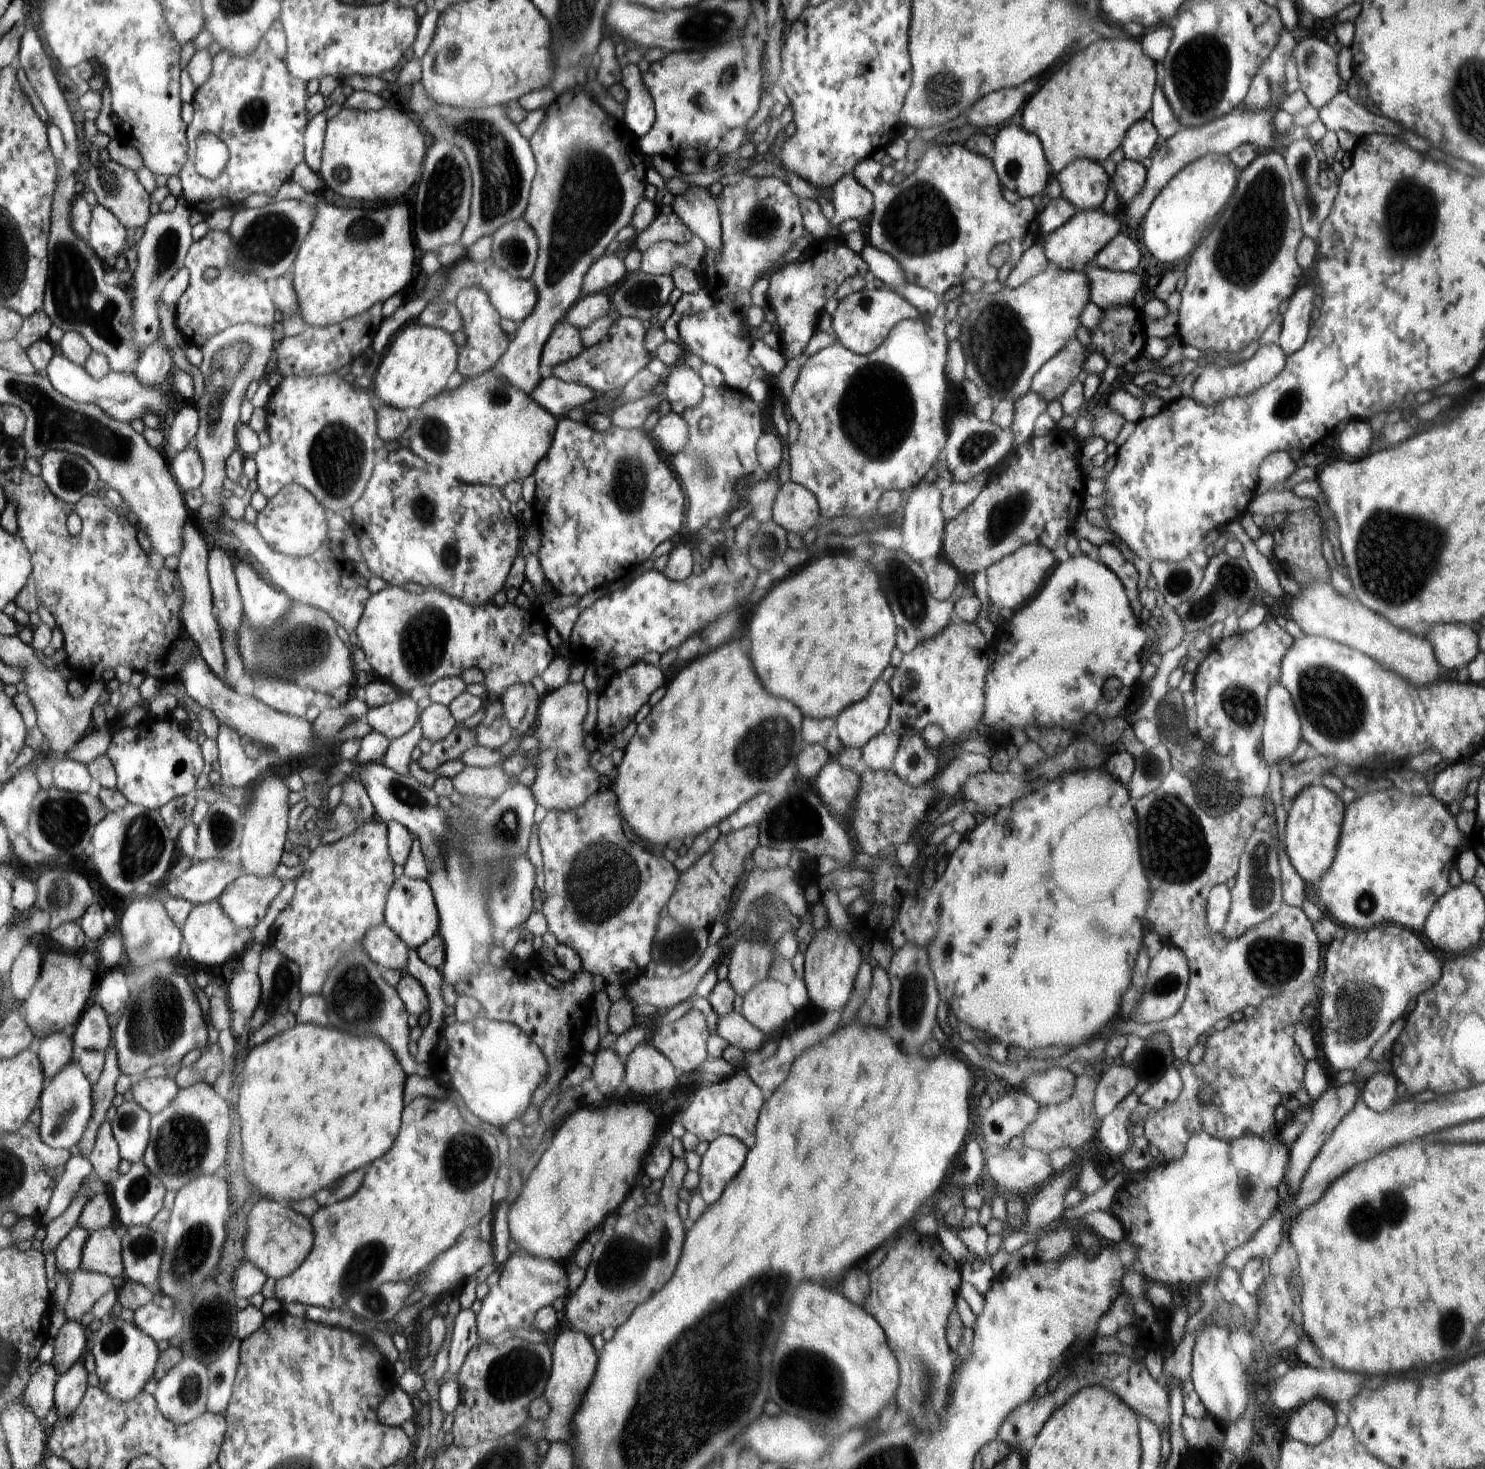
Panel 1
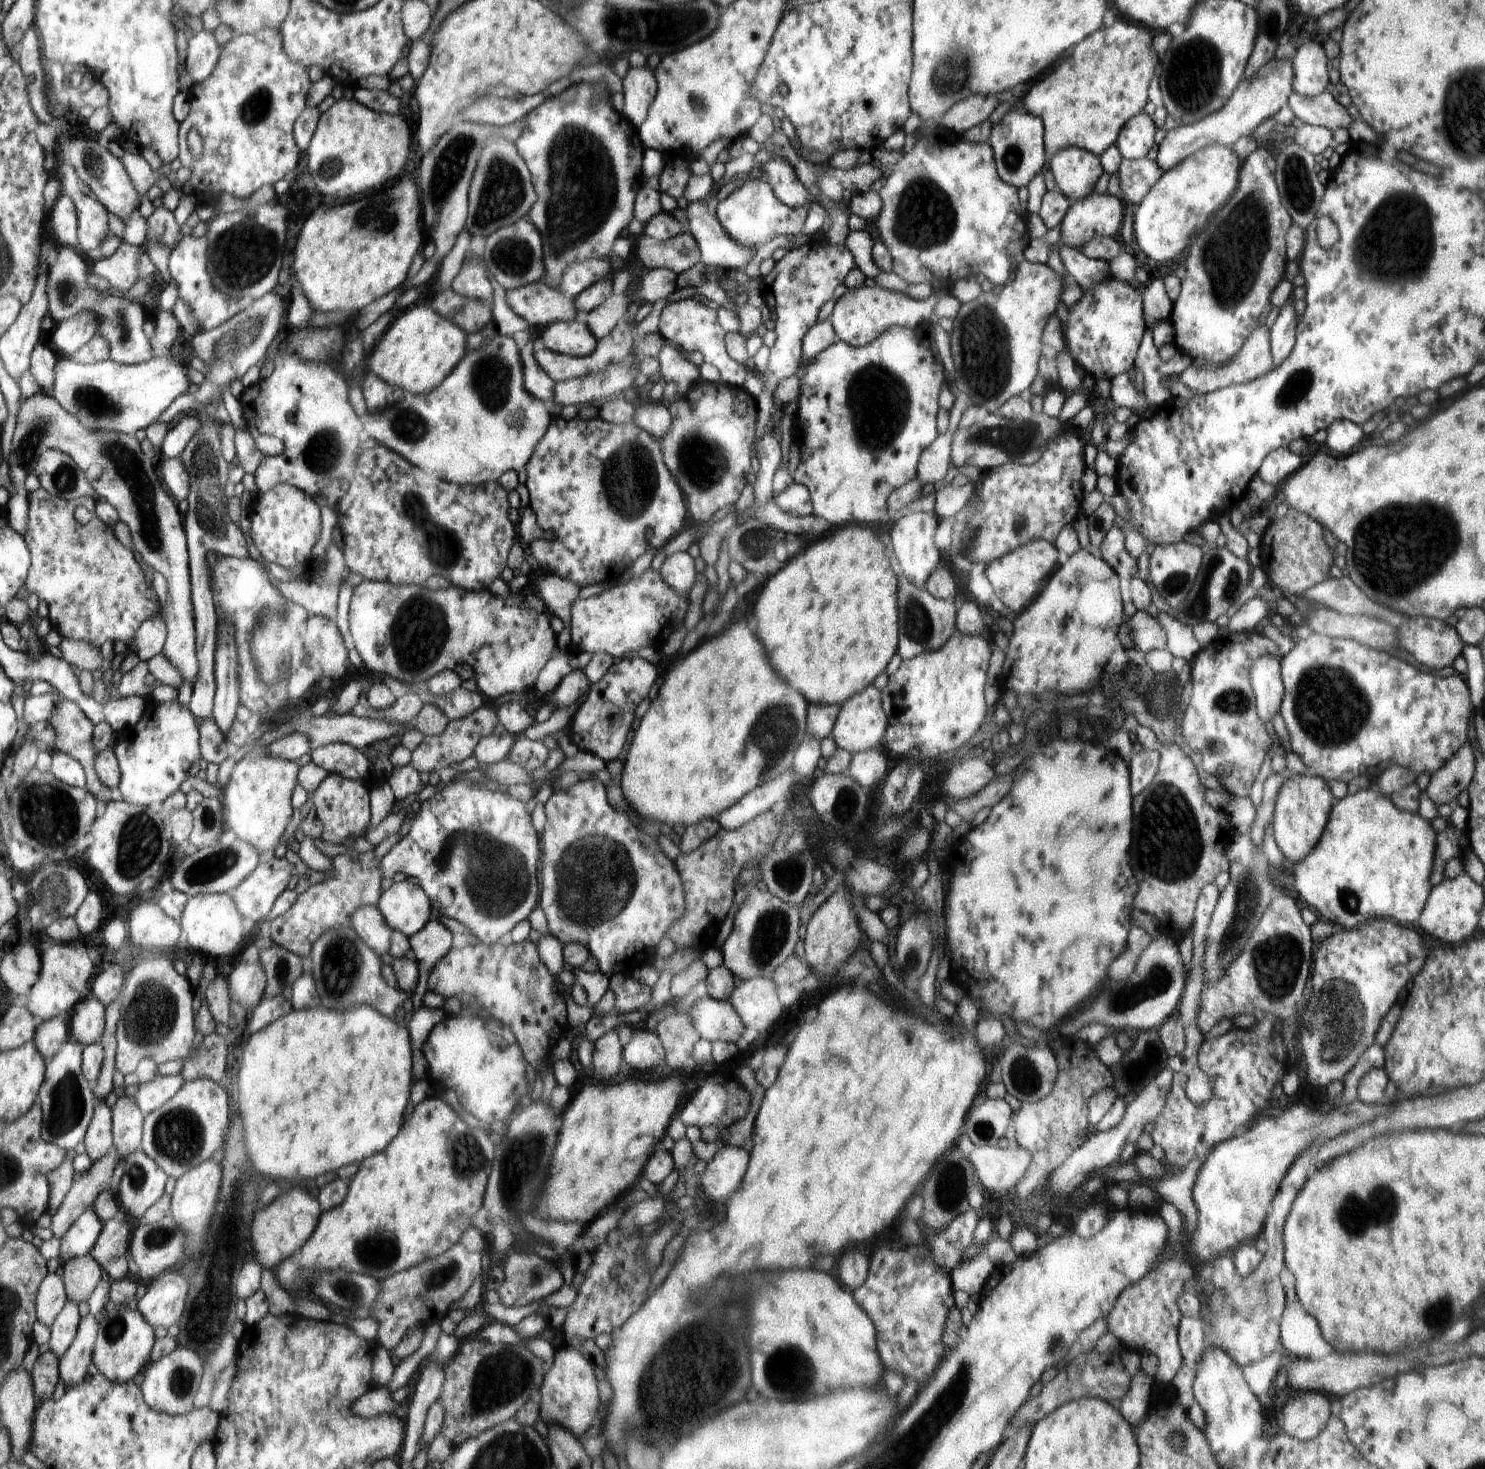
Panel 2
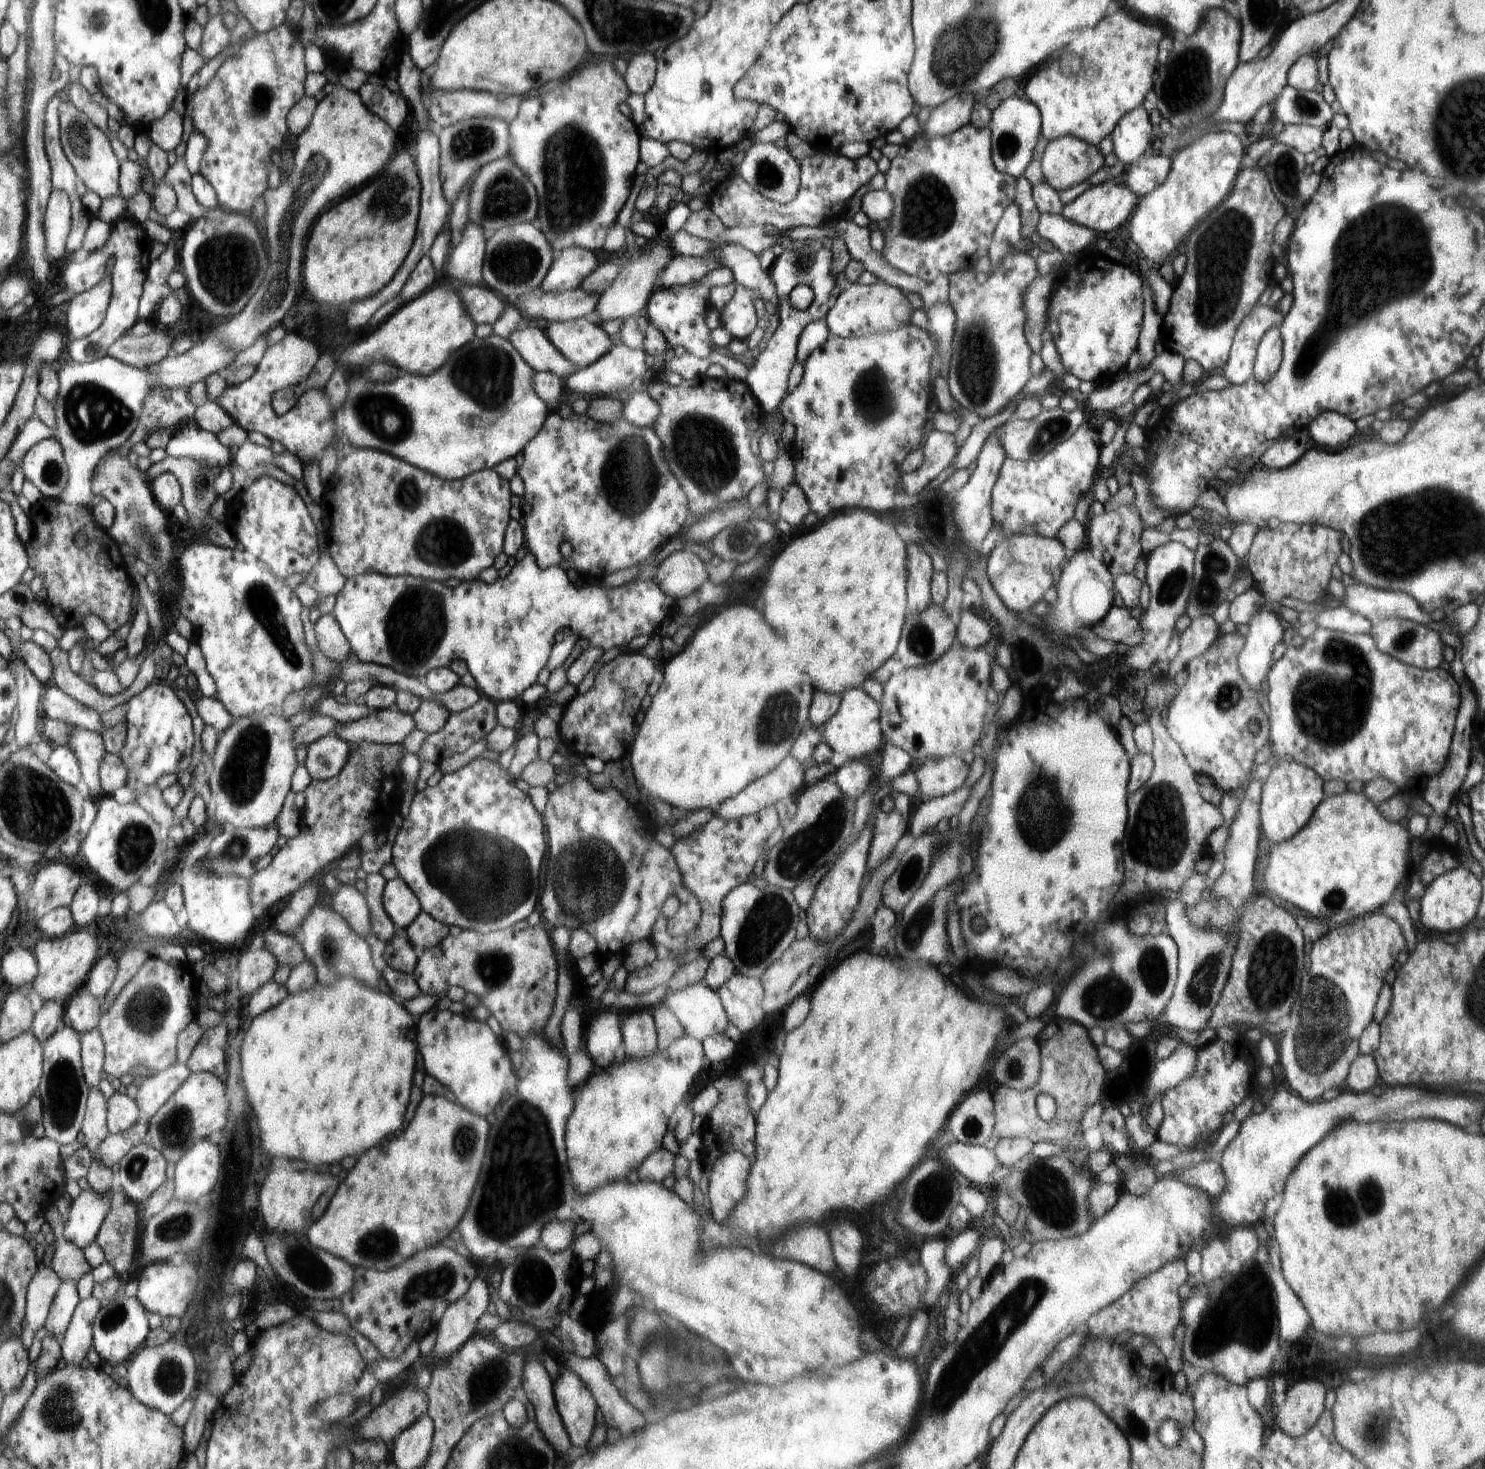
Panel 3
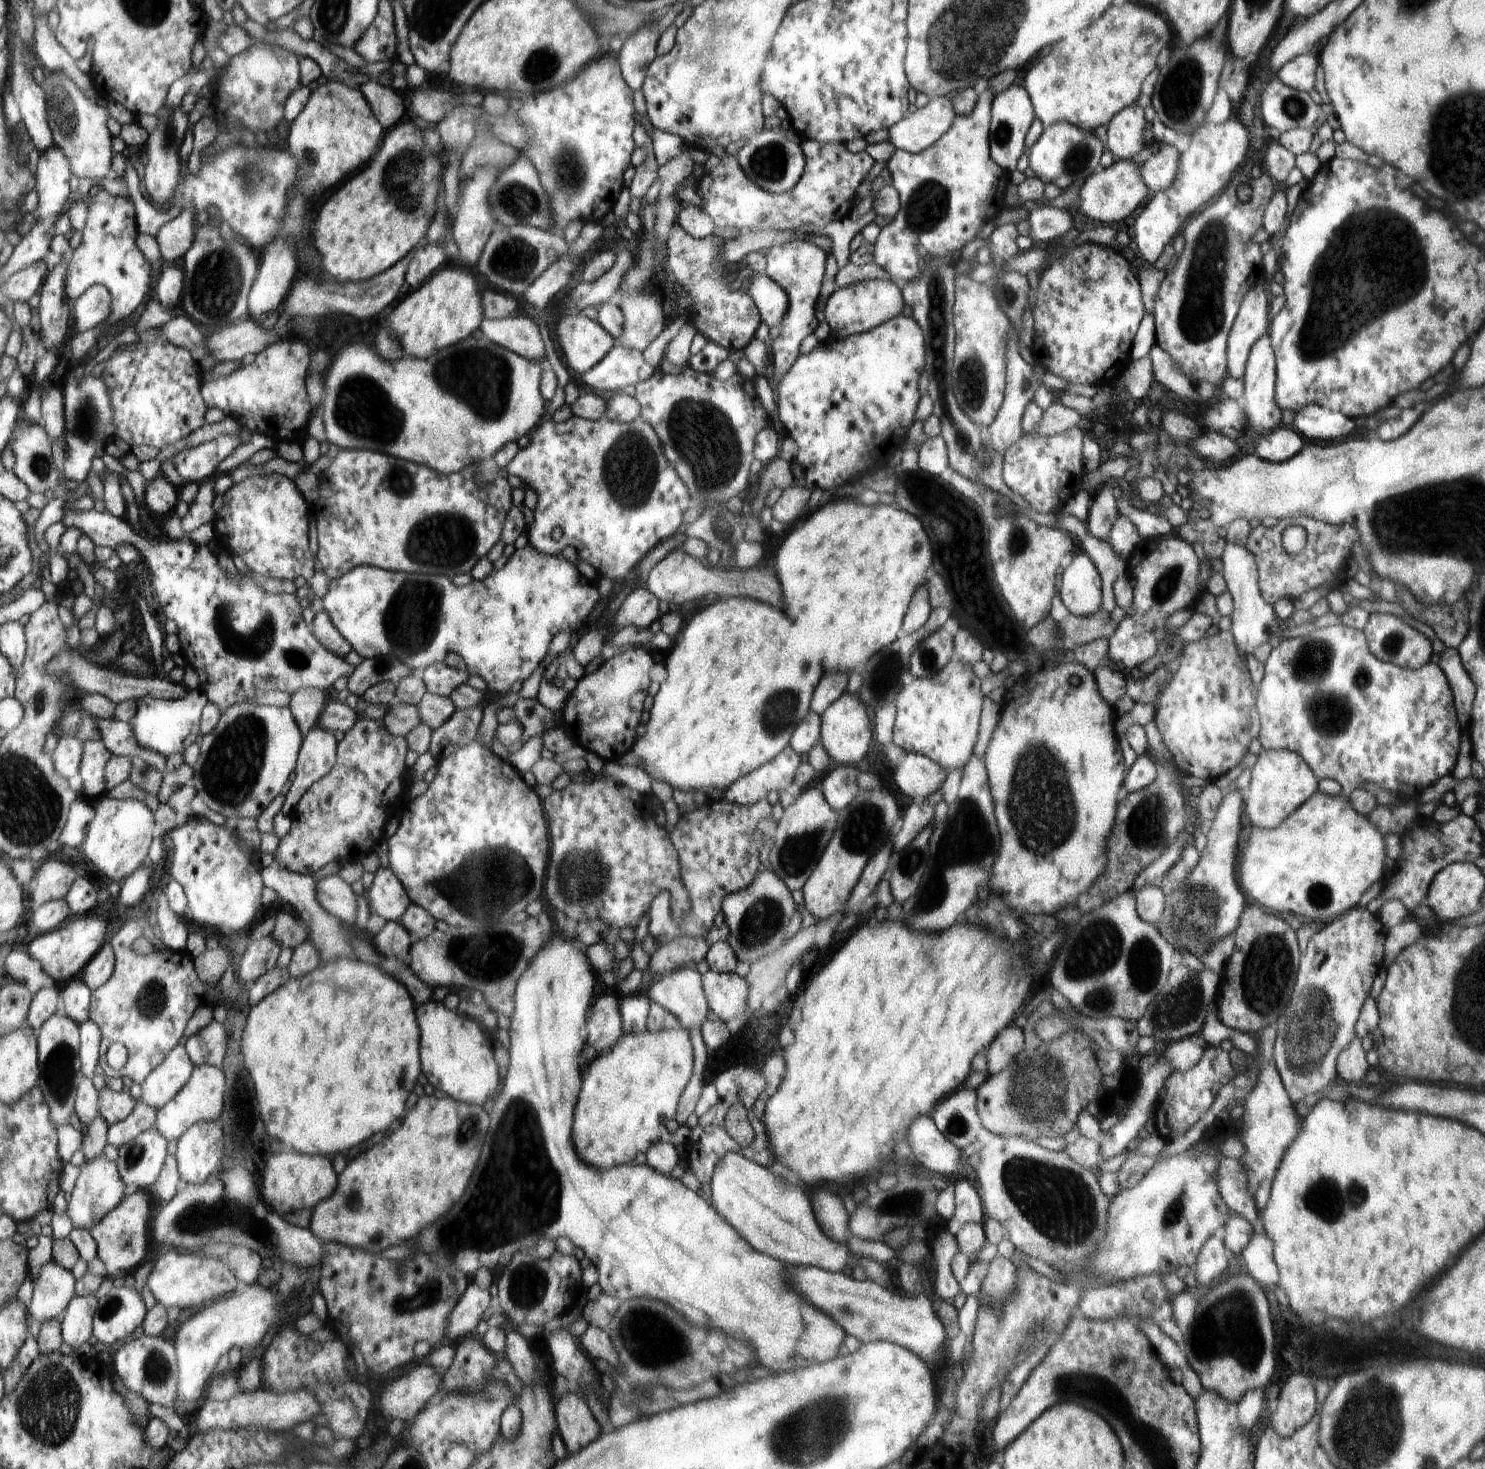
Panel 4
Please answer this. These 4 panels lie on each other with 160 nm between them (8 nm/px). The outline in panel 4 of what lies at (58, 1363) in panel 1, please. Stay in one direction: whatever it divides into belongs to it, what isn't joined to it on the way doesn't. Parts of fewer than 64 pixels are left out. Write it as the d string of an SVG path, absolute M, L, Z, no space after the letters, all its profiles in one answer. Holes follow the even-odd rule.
M56 1262L44 1266L41 1277L34 1280L34 1296L31 1302L31 1314L42 1323L58 1321L64 1324L70 1303L78 1296L78 1280L71 1270Z

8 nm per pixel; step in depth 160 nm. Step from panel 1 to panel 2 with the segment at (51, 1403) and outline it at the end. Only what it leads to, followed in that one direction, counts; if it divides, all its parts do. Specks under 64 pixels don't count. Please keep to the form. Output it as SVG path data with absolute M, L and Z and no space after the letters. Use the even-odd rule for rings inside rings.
M53 1350L42 1354L32 1375L35 1380L36 1394L42 1404L46 1399L52 1399L58 1390L61 1378L61 1359Z

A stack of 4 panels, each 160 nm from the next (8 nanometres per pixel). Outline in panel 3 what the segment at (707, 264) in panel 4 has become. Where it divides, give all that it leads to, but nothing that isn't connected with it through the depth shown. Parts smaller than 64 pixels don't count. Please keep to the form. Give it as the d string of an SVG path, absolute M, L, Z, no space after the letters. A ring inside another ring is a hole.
M737 284L732 300L726 306L722 306L722 310L719 311L720 324L730 332L733 340L748 338L750 332L756 328L758 316L754 310L754 302L758 299L758 294Z

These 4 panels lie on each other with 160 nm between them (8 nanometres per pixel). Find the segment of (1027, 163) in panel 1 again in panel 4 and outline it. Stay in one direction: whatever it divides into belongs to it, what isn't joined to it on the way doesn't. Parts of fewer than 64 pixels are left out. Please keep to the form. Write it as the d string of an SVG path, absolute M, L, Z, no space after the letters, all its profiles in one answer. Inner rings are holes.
M1010 86L1007 90L996 96L991 104L991 156L996 164L1006 172L1011 173L1016 168L1018 158L1024 154L1024 138L1034 120L1035 108L1030 104L1028 93L1024 87Z

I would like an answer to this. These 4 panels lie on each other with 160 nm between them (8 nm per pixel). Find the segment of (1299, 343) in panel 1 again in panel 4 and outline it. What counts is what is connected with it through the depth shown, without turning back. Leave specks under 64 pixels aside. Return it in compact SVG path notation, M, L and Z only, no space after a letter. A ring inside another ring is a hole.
M1268 334L1262 335L1252 345L1242 379L1243 398L1249 422L1248 431L1252 429L1256 432L1267 432L1266 430L1280 427L1281 410L1275 401L1275 382L1277 379L1275 354Z

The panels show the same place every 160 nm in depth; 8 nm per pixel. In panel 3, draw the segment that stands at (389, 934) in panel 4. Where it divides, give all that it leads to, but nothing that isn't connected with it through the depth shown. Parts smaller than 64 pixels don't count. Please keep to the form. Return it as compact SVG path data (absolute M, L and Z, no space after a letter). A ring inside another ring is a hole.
M396 929L396 934L392 936L392 940L386 942L383 959L392 970L408 972L408 974L414 973L417 955L406 929Z

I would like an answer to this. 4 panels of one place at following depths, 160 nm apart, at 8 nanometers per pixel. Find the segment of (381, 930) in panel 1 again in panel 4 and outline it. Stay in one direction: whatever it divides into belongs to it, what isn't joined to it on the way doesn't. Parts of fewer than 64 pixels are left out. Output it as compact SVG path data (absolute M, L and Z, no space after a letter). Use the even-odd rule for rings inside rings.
M337 874L316 880L316 900L320 908L342 922L355 927L357 918L357 896Z

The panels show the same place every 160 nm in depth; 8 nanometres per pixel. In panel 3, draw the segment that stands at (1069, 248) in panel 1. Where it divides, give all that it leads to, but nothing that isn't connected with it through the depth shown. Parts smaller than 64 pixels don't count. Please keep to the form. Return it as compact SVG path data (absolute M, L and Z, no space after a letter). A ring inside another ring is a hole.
M1123 178L1111 179L1102 182L1102 184L1090 186L1089 190L1084 190L1084 193L1080 194L1073 202L1063 206L1061 214L1068 220L1090 228L1094 232L1112 232L1132 214L1136 200L1138 200L1138 196L1128 188L1128 184Z

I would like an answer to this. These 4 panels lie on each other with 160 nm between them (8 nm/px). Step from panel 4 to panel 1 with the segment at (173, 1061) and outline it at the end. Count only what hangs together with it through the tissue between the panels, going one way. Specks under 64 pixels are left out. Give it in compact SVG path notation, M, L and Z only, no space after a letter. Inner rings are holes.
M142 1077L132 1084L134 1100L138 1101L152 1116L159 1115L179 1098L181 1088L176 1078Z

